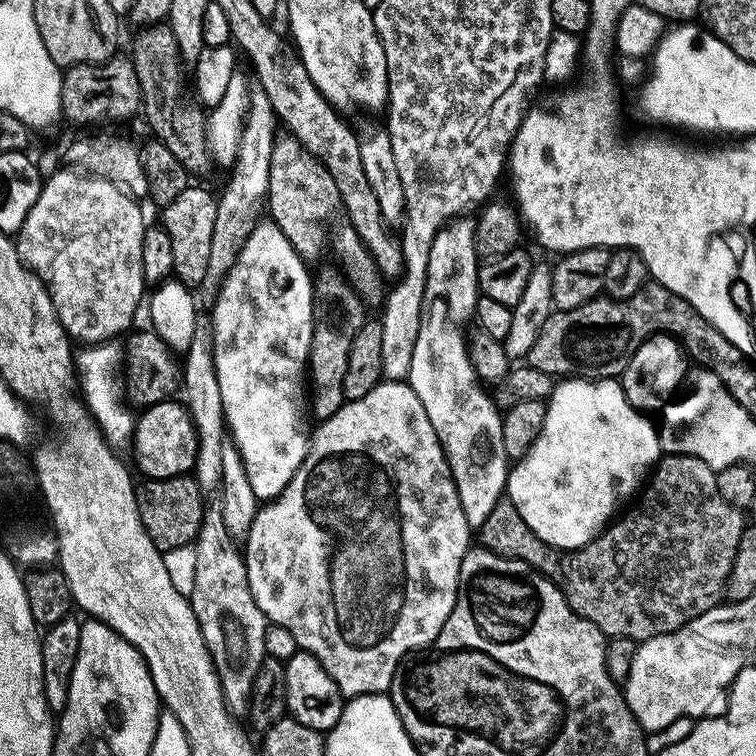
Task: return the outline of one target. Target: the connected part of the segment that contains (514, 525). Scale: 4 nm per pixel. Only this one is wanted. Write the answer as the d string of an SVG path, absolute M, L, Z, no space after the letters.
M661 455L658 467L642 488L644 504L648 508L632 508L628 513L625 511L586 546L571 550L542 542L542 538L538 538L538 534L534 534L534 530L522 522L522 514L513 506L511 499L501 498L478 530L479 543L489 552L511 560L521 560L541 572L560 589L568 605L582 618L594 622L594 626L598 626L605 637L621 636L643 642L655 636L665 636L706 614L706 610L717 608L726 596L728 579L739 543L742 542L746 521L741 509L718 494L716 473L717 469L702 462L702 458Z

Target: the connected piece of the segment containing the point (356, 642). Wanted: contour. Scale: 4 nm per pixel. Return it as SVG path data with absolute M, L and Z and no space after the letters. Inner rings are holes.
M387 380L376 384L374 390L370 390L370 394L357 400L348 400L329 420L319 421L315 425L302 466L294 474L294 478L290 478L290 482L280 491L276 499L261 503L257 507L254 522L242 544L244 565L248 571L248 585L254 602L260 607L262 614L271 623L286 626L286 630L294 634L297 645L303 651L318 657L323 663L326 674L334 678L340 693L345 698L387 693L391 689L392 679L396 676L396 669L401 661L409 654L427 649L431 645L442 630L446 618L450 618L454 610L460 585L460 560L470 550L470 543L468 544L470 529L466 522L466 514L462 510L456 484L452 481L452 471L448 469L444 445L441 444L434 426L430 426L430 418L426 418L426 406L422 406L418 394L414 394L414 390L407 382L400 381L399 384L396 380ZM392 450L404 452L412 462L408 464L410 468L408 472L414 474L408 474L408 484L400 484L400 470L396 470L396 464L390 462ZM414 484L416 484L416 502L412 498L414 494L408 496L404 494L404 488L410 488Z

